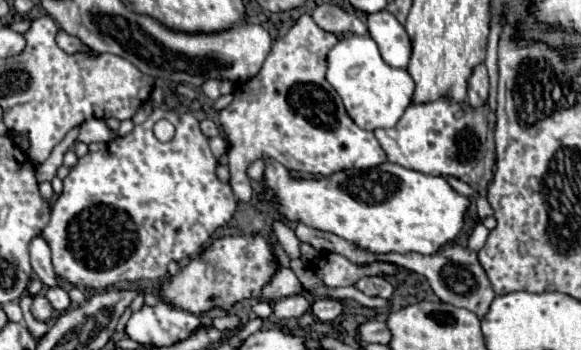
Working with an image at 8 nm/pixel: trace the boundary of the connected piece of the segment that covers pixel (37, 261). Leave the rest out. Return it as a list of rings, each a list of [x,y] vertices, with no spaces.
[[[42,236],[30,240],[30,264],[46,286],[56,286],[56,274],[50,262],[50,248]]]

